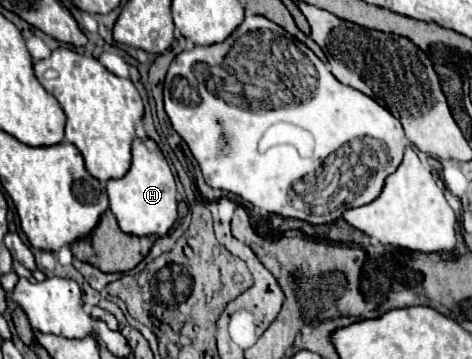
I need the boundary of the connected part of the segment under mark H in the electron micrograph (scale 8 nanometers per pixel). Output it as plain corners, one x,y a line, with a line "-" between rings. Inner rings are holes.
151,139
133,141
133,163
125,177
107,181
109,209
119,221
123,233
129,235
167,235
177,221
177,187
175,177
161,153

